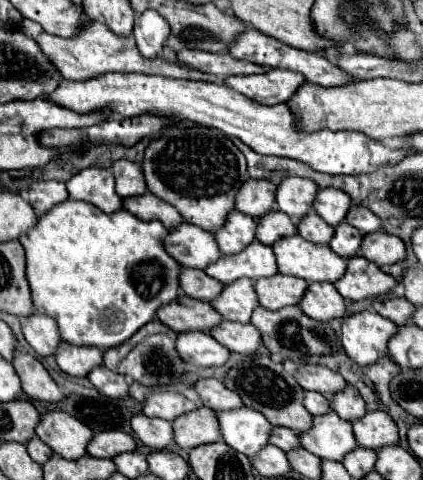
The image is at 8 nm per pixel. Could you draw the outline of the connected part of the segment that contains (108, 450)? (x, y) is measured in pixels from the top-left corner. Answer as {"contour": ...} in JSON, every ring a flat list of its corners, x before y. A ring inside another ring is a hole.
{"contour":[[100,431,92,435,92,439,88,441,88,455,92,457,110,457,112,459,118,453,126,453,134,449,136,449,136,443,132,435,122,433,122,431]]}

